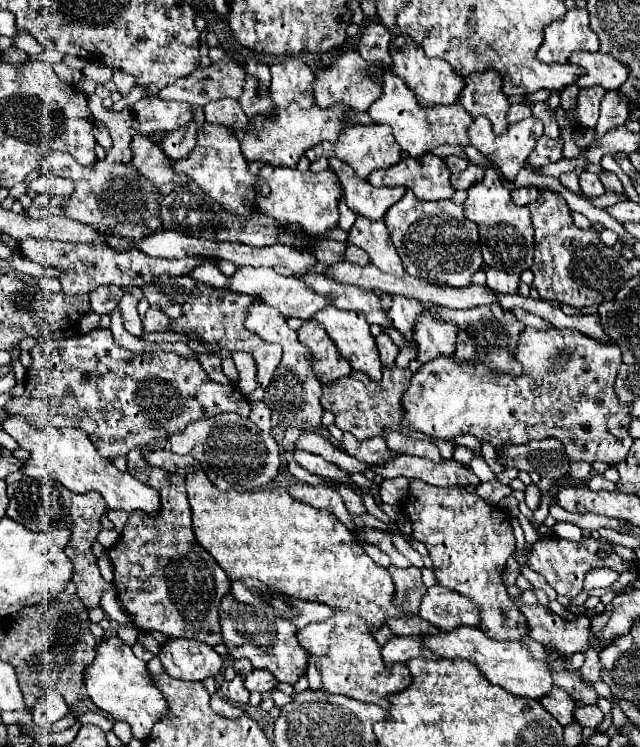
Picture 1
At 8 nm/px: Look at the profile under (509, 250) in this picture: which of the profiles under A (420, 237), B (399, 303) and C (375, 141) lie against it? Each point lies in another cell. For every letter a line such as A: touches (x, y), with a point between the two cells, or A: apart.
A: touches (477, 230)
B: apart
C: apart

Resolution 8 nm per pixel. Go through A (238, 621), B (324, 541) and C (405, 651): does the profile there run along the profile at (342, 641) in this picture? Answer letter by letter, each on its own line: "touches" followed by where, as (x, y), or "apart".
A: touches (304, 649)
B: touches (357, 616)
C: touches (385, 663)

